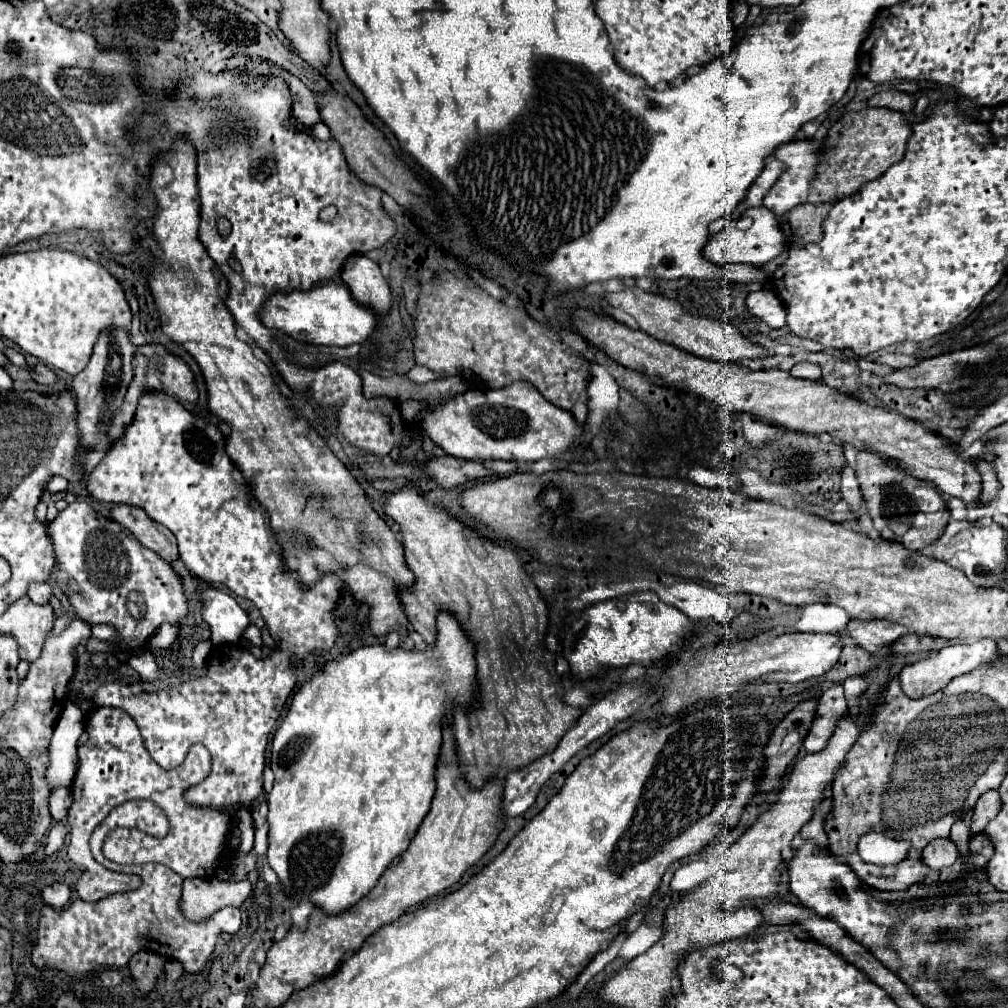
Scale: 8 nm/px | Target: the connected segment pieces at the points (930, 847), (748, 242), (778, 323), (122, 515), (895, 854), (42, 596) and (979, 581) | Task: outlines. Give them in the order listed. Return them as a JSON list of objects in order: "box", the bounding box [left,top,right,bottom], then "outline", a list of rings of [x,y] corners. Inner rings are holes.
[{"box":[923,838,959,870],"outline":[[[937,838],[937,840],[929,842],[923,850],[923,862],[933,870],[953,866],[957,856],[959,856],[957,844],[951,838]]]},{"box":[703,206,785,266],"outline":[[[765,206],[749,208],[745,214],[736,221],[731,220],[721,232],[713,235],[709,239],[709,244],[705,246],[703,254],[707,260],[711,260],[717,266],[725,264],[753,264],[760,266],[777,258],[785,250],[785,236],[779,228],[777,216],[767,210]]]},{"box":[747,289,787,330],"outline":[[[765,289],[752,292],[747,299],[747,308],[753,316],[761,318],[769,328],[779,330],[787,324],[787,310],[781,298],[773,292]]]},{"box":[111,506,177,562],"outline":[[[113,506],[111,518],[125,526],[145,548],[159,554],[165,562],[175,562],[177,554],[177,540],[171,530],[165,526],[157,526],[143,510],[135,510],[135,506]]]},{"box":[859,832,909,864],"outline":[[[869,832],[859,840],[859,856],[873,864],[899,864],[909,856],[909,842],[893,840],[883,832]]]},{"box":[27,582,53,604],"outline":[[[37,582],[29,584],[27,596],[29,596],[35,604],[49,604],[51,594],[53,594],[53,588],[51,588],[49,584],[37,584]]]},{"box":[933,524,1007,588],"outline":[[[999,524],[961,526],[957,532],[947,534],[943,540],[937,542],[933,558],[959,568],[977,586],[1007,588],[1003,582],[1003,570],[1007,564],[1007,532]]]}]

